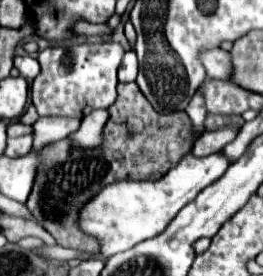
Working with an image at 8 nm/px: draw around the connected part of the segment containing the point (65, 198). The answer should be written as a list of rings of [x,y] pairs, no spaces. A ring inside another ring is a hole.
[[[118,83],[118,99],[108,107],[108,123],[104,127],[104,145],[100,149],[78,155],[70,145],[52,143],[40,153],[42,163],[36,173],[36,183],[26,201],[28,211],[36,221],[56,239],[58,245],[78,249],[90,255],[98,253],[96,239],[84,235],[78,229],[78,211],[92,199],[102,187],[120,179],[162,179],[184,155],[192,151],[194,141],[200,135],[192,135],[192,121],[184,111],[170,115],[160,115],[152,109],[148,99],[136,87],[136,83]],[[138,117],[138,125],[126,129],[126,121]],[[82,177],[84,177],[84,195],[82,195]]]

